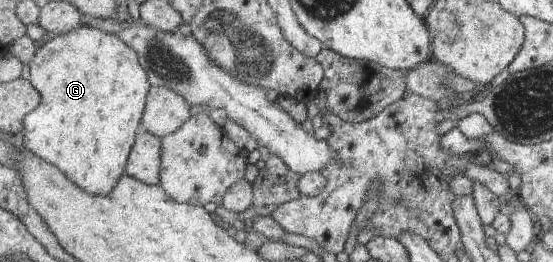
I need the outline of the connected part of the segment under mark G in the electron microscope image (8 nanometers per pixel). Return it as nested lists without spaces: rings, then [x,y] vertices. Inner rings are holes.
[[[89,25],[80,26],[72,32],[57,35],[38,49],[30,64],[30,80],[42,94],[42,102],[24,118],[24,130],[19,140],[23,147],[62,170],[82,190],[110,194],[120,176],[127,172],[152,88],[139,54],[123,34],[105,32]]]

